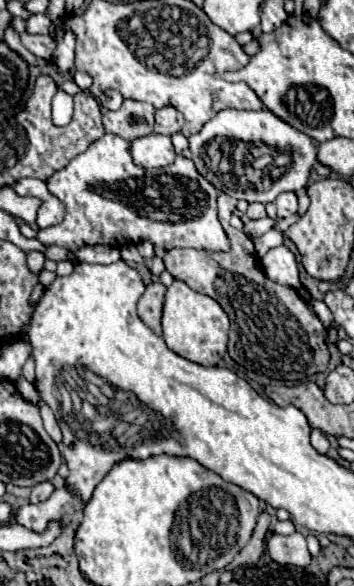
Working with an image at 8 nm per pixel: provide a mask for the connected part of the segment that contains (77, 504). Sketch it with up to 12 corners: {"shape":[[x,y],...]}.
{"shape":[[68,486],[40,504],[16,510],[24,528],[42,534],[50,522],[66,528],[84,512],[78,492]]}

